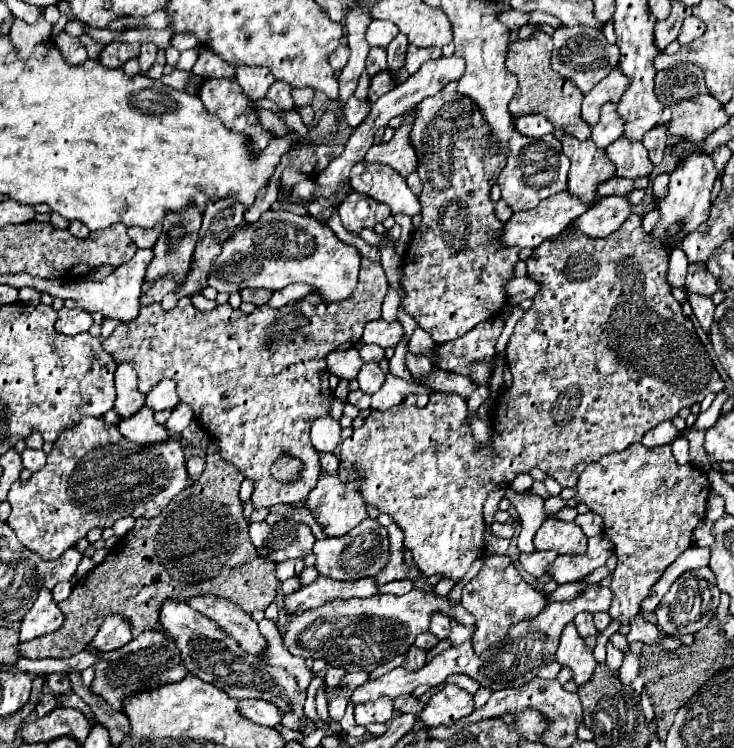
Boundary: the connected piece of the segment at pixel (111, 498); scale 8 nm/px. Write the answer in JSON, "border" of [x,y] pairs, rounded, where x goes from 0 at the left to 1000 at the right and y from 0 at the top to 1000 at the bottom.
{"border":[[[114,559],[109,567],[104,567],[98,575],[90,575],[87,580],[82,580],[82,586],[74,591],[74,602],[65,607],[65,618],[63,623],[44,634],[44,639],[38,644],[33,642],[25,642],[16,647],[14,658],[11,658],[11,671],[16,676],[16,687],[11,693],[11,701],[16,703],[16,709],[22,711],[25,722],[38,730],[44,738],[49,738],[52,743],[57,743],[60,749],[74,749],[74,746],[82,746],[87,735],[98,733],[109,719],[117,719],[117,714],[125,709],[125,706],[153,706],[158,695],[163,693],[172,693],[172,690],[180,690],[180,693],[210,693],[215,690],[226,676],[229,671],[256,647],[256,631],[253,631],[253,612],[251,612],[251,596],[243,586],[237,583],[229,583],[229,588],[223,588],[223,594],[180,594],[177,588],[169,588],[169,583],[163,583],[161,578],[161,570],[158,567],[142,567],[142,559]]]}

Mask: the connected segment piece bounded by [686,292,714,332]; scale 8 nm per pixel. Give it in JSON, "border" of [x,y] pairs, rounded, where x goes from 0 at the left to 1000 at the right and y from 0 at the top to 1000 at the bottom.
{"border":[[[937,390],[937,393],[935,393],[935,401],[937,401],[937,406],[943,409],[948,425],[954,428],[959,444],[967,444],[967,433],[970,433],[970,422],[973,422],[970,401],[967,401],[965,396],[948,396],[946,390]]]}

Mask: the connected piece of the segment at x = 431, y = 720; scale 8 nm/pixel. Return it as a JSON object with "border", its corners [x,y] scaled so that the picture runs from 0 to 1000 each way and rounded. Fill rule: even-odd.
{"border":[[[608,914],[572,952],[572,963],[583,973],[616,971],[624,963],[640,957],[646,949],[646,930],[621,914]]]}

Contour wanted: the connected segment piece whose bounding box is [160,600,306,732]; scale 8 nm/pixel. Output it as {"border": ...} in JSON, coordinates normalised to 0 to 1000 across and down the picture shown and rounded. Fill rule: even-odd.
{"border":[[[229,802],[218,816],[218,832],[226,840],[226,845],[240,853],[240,864],[245,869],[248,885],[256,893],[256,898],[262,898],[264,904],[286,914],[294,914],[316,933],[368,936],[371,941],[381,947],[381,952],[387,952],[381,968],[395,976],[409,979],[409,963],[414,960],[417,925],[403,925],[403,909],[398,909],[398,904],[392,904],[387,893],[371,893],[368,888],[360,888],[357,882],[351,882],[349,877],[335,874],[322,861],[322,856],[308,850],[308,845],[297,834],[289,834],[289,829],[283,829],[278,821],[267,818],[256,807]]]}

